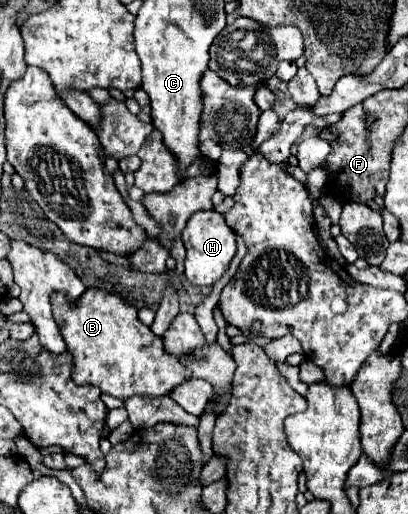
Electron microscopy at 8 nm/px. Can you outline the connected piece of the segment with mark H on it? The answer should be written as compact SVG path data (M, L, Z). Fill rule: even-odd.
M214 210L196 212L186 224L182 232L182 240L186 246L186 260L184 260L186 272L184 274L188 282L194 286L212 288L228 272L228 266L236 254L236 238L234 238L232 228L228 228L228 224L224 222L224 214L218 214Z

